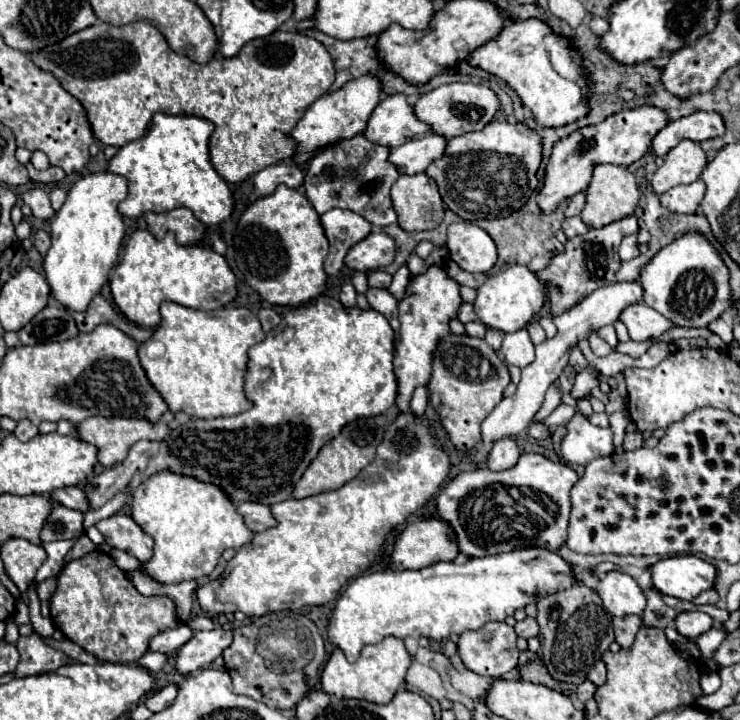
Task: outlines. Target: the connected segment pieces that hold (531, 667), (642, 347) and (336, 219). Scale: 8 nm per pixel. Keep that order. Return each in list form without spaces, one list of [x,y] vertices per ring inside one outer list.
[[[528,663],[520,669],[520,675],[524,681],[532,681],[532,683],[542,683],[542,685],[548,685],[548,687],[554,687],[554,689],[570,689],[570,685],[558,685],[558,681],[554,681],[548,671],[540,671],[540,667],[536,663]]]
[[[648,339],[648,341],[628,341],[628,343],[618,343],[616,351],[620,353],[626,353],[626,355],[632,355],[632,357],[640,357],[642,353],[646,353],[654,343],[658,343],[656,339]]]
[[[330,209],[320,217],[320,221],[330,241],[330,253],[324,261],[324,269],[326,275],[336,277],[344,269],[346,253],[372,231],[372,225],[364,217],[346,209]]]

